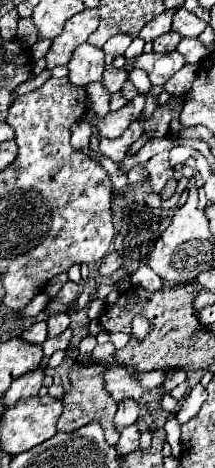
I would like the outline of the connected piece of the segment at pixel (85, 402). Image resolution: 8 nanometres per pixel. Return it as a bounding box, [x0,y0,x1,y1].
[58,364,118,444]

